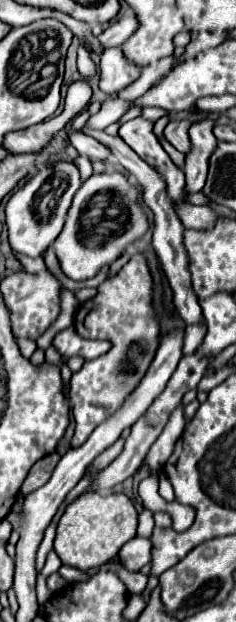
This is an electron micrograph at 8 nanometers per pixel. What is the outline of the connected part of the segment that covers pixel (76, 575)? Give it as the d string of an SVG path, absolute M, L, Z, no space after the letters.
M62 565L58 572L69 583L84 582L91 577L91 575L87 574L86 572L82 572L79 569L66 565Z

